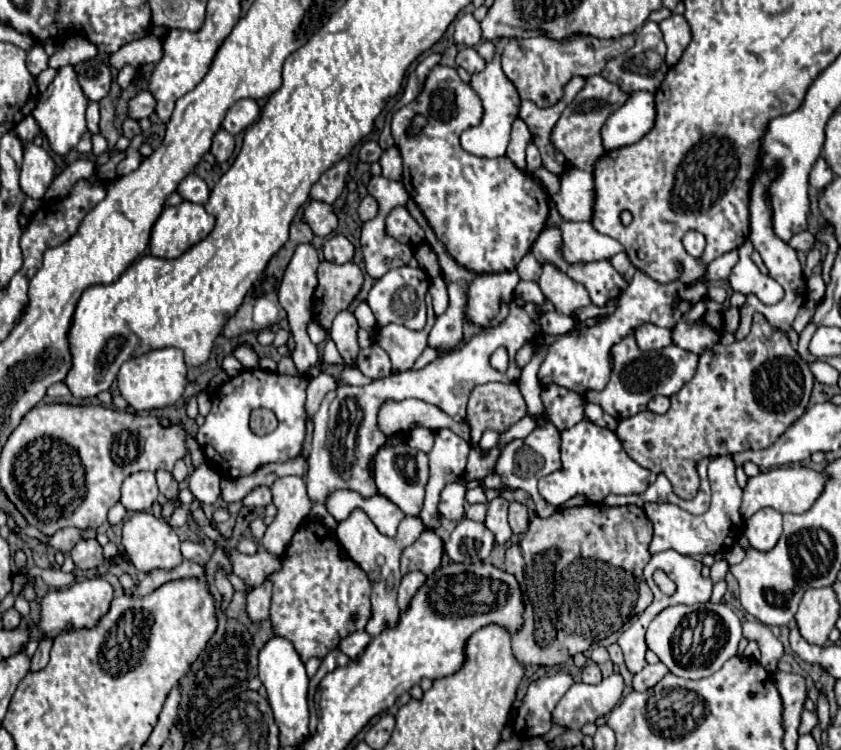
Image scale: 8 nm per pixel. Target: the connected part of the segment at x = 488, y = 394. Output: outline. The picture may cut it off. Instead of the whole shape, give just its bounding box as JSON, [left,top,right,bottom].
[464,383,527,445]

